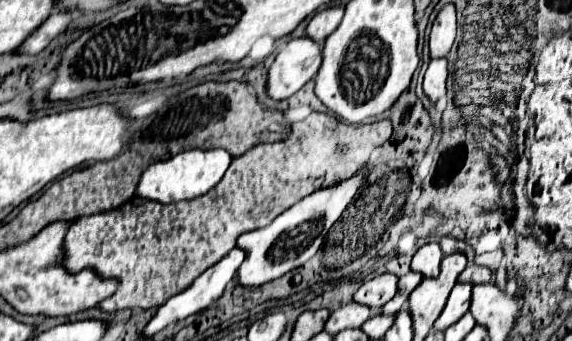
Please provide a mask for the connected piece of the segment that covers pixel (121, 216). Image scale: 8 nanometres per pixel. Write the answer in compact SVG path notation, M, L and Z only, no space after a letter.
M312 112L306 120L292 124L292 130L286 140L274 144L260 144L244 152L240 158L232 158L228 174L224 174L224 178L208 194L200 198L178 202L172 206L132 198L116 210L78 218L76 222L70 224L64 236L62 264L70 274L90 268L96 270L98 278L102 280L108 278L118 280L116 292L98 304L102 312L118 312L124 308L150 310L154 306L162 306L168 298L186 290L200 272L208 270L218 260L222 260L236 246L236 238L240 234L270 224L272 218L276 218L276 214L288 210L288 206L294 206L296 202L300 202L300 198L312 194L312 190L334 186L336 182L344 182L352 174L356 174L356 170L360 170L360 166L368 162L372 150L384 144L390 138L390 134L392 134L390 120L380 120L362 126L354 124L346 126L330 114Z

